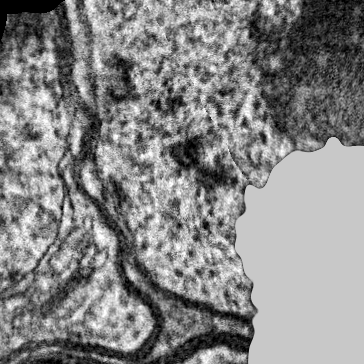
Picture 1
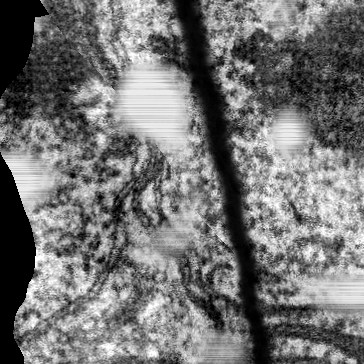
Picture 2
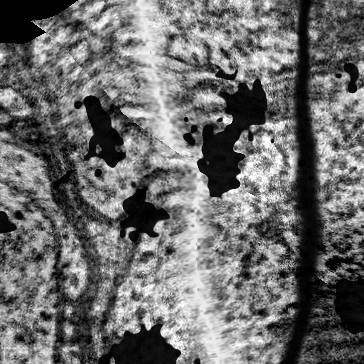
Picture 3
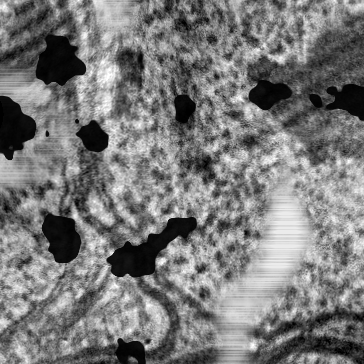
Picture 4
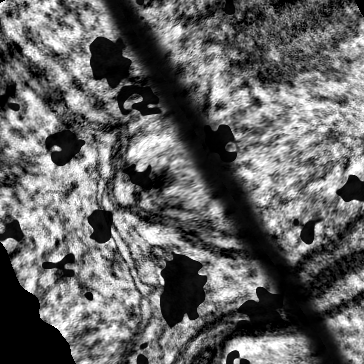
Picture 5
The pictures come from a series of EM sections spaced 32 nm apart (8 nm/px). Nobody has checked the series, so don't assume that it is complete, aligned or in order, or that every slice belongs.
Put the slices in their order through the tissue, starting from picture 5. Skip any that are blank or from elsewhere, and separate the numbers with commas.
5, 1, 3, 4, 2

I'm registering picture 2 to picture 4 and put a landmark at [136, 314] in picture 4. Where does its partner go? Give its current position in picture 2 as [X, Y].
[185, 327]

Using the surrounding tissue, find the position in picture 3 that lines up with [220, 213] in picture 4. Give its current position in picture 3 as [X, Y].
[222, 240]

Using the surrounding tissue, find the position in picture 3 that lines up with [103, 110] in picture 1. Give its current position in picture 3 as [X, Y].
[288, 126]

